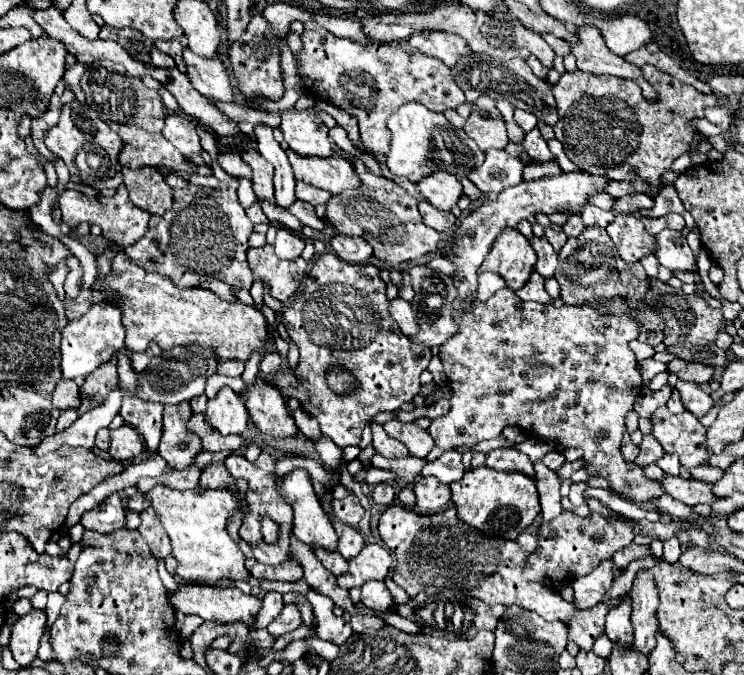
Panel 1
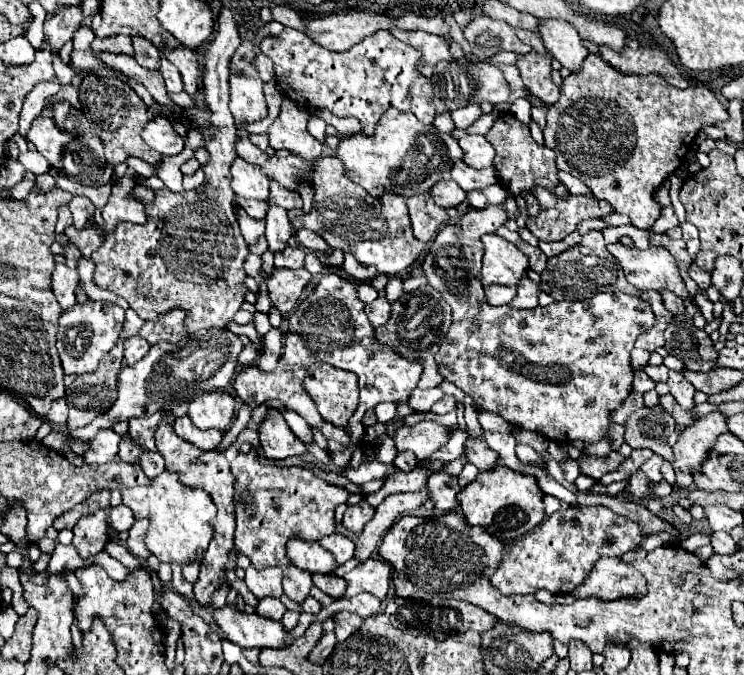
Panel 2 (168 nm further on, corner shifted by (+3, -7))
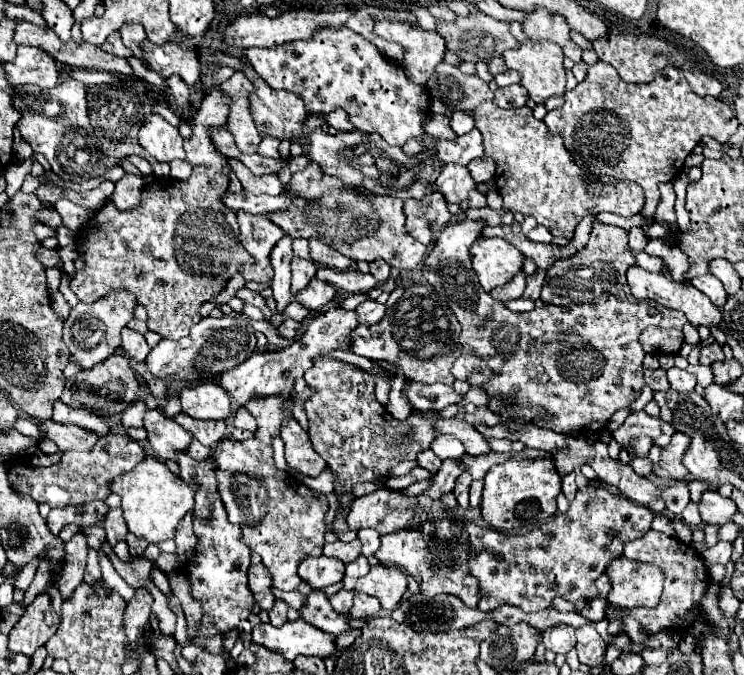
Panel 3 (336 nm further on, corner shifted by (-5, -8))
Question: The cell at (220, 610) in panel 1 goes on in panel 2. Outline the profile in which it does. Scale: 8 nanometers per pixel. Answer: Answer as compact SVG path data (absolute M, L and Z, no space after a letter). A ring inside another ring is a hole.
M223 606L213 612L223 636L241 648L287 648L287 630L281 622Z

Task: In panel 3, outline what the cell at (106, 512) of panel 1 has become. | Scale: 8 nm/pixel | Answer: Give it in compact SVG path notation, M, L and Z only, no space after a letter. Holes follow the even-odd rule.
M81 531L69 543L65 543L65 581L61 581L61 593L65 593L65 599L69 599L75 587L83 583L87 553L87 535Z

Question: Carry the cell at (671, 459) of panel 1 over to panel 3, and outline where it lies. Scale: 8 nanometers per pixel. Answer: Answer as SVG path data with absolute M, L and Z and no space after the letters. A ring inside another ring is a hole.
M633 459L631 467L641 477L651 477L653 475L653 461L651 459Z

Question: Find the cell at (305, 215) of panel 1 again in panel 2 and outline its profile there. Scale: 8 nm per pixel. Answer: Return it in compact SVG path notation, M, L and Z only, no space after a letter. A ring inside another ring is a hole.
M299 230L297 234L297 240L309 250L309 252L315 252L315 254L325 254L329 250L327 242L317 234L317 232L311 232L311 230Z

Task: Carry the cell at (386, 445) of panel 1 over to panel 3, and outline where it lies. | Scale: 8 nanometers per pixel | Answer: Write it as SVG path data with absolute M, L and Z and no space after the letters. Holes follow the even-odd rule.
M427 449L427 451L417 455L417 465L427 469L427 471L431 471L431 473L435 473L441 467L441 459L431 449Z

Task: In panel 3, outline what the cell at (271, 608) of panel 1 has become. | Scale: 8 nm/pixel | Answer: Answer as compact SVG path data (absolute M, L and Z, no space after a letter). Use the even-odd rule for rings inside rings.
M277 599L275 605L273 605L273 609L269 611L271 623L277 625L277 627L281 627L283 623L287 623L287 609L289 609L289 605L283 599Z

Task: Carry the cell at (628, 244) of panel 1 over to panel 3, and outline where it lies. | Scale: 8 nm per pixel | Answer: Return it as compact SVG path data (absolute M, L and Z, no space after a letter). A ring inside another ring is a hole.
M633 265L629 267L627 271L627 281L629 281L629 287L631 287L631 295L637 299L637 301L651 301L651 303L659 303L659 305L665 305L669 309L679 309L687 315L687 319L699 327L699 325L719 325L721 321L721 311L709 301L709 297L705 297L699 289L695 289L693 285L687 285L687 283L677 283L673 277L671 277L671 271L667 265L661 267L661 271L647 271L639 265Z

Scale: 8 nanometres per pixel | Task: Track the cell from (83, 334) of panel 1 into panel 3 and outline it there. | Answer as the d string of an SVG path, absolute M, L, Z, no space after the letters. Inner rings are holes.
M125 291L107 293L95 303L77 303L63 325L63 341L69 347L71 363L87 371L105 361L109 355L113 355L121 347L121 329L133 319L135 305L135 297Z

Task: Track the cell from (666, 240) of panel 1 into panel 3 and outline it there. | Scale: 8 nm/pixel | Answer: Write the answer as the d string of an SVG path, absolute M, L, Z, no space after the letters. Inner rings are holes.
M707 273L707 275L699 275L699 277L693 277L693 279L691 279L691 285L697 287L699 291L703 291L703 293L711 299L711 303L713 303L715 307L721 309L721 307L725 305L725 301L727 301L727 293L725 293L721 281L719 281L717 277L713 277L711 273Z

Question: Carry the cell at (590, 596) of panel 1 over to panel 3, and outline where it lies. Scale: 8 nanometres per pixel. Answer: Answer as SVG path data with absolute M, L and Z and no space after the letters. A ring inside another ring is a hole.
M617 557L609 563L605 575L611 581L607 601L631 607L657 607L663 591L661 569L649 563L637 563L627 557Z

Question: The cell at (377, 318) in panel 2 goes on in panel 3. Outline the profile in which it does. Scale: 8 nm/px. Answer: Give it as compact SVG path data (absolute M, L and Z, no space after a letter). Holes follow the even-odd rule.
M365 301L365 303L361 303L361 305L357 307L359 321L361 321L361 323L369 323L369 325L381 321L381 317L385 315L385 311L387 311L387 305L381 305L381 303L377 303L377 301Z

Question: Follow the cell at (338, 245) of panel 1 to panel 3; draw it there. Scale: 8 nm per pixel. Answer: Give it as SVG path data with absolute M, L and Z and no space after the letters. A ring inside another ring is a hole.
M373 261L371 265L369 265L369 273L379 281L379 283L385 283L387 279L389 279L389 275L391 275L391 267L385 263L385 261Z

